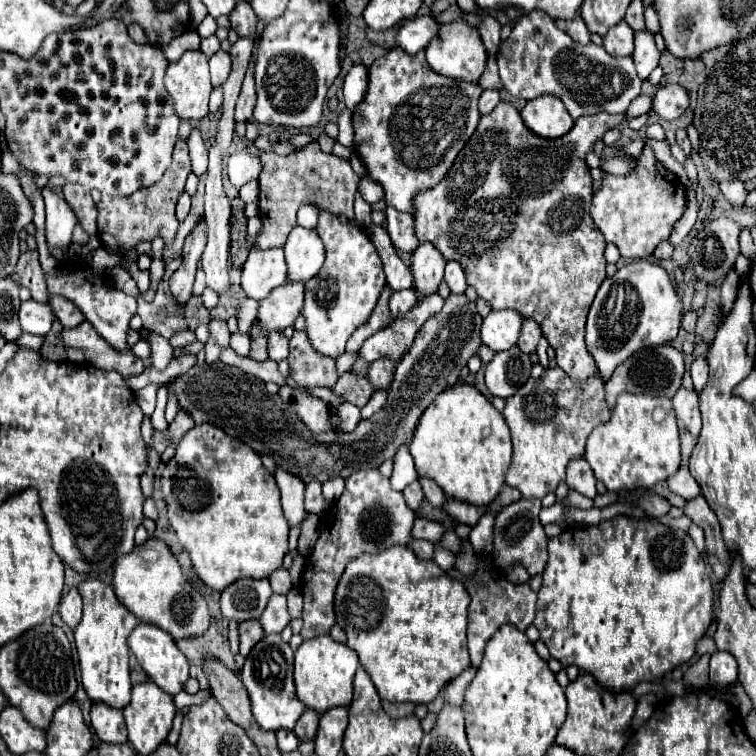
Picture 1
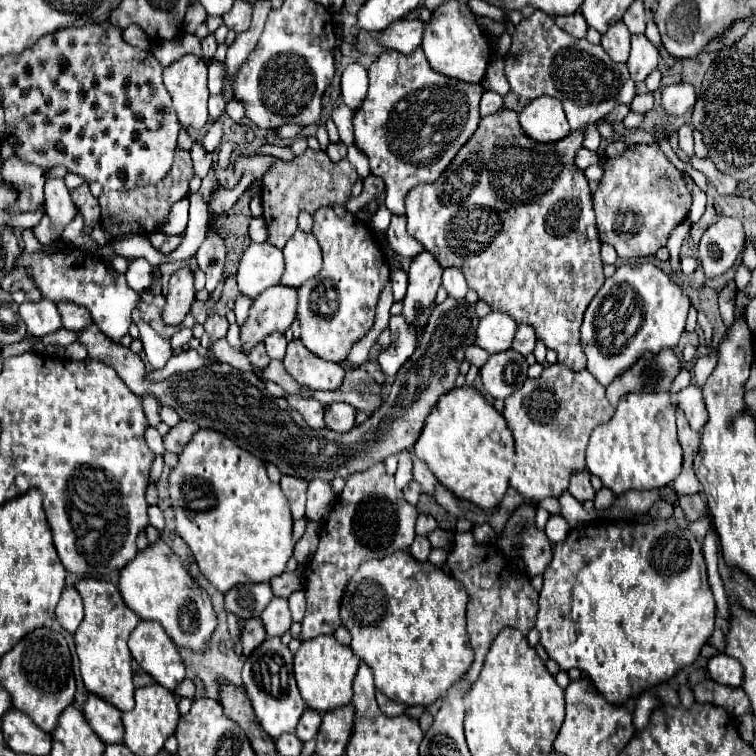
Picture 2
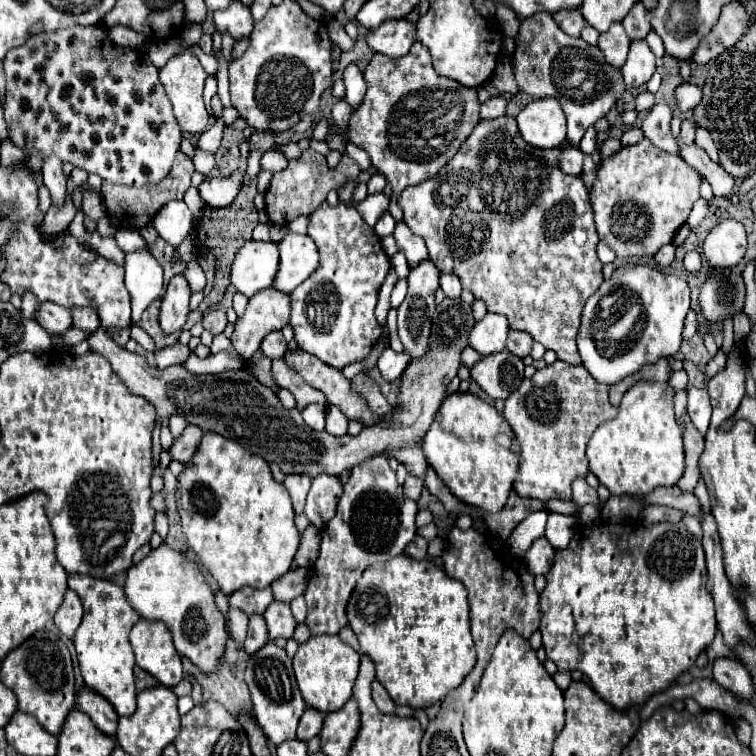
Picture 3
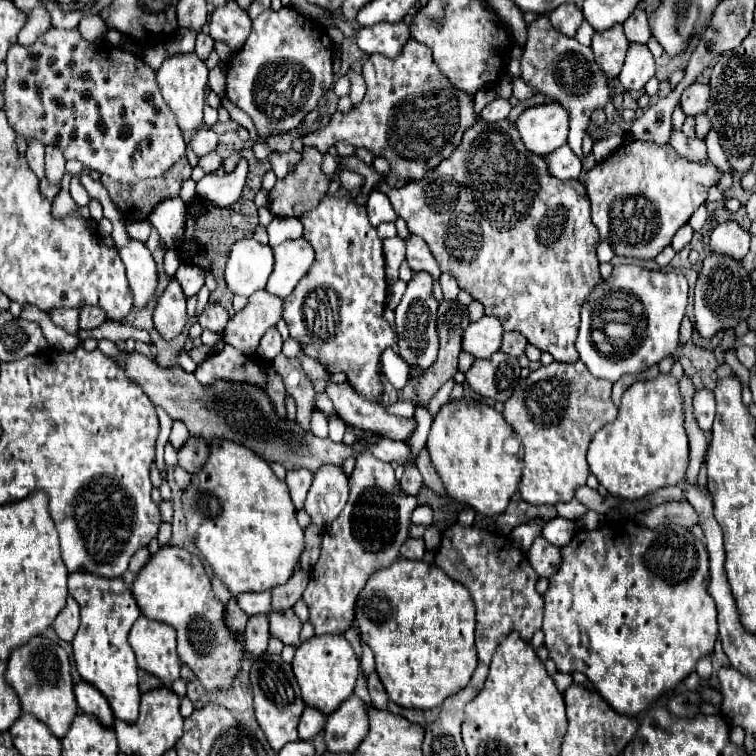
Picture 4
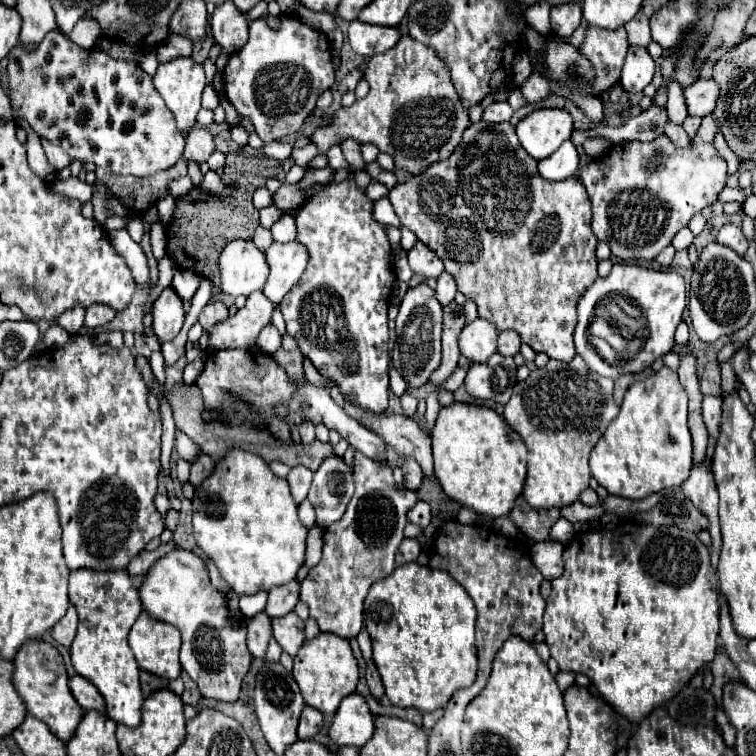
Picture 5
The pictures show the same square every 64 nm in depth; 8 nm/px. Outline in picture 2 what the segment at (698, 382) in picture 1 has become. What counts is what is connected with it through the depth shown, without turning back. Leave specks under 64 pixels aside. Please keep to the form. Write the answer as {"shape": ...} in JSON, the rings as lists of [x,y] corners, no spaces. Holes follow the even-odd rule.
{"shape":[[[714,352],[709,355],[702,356],[695,361],[693,370],[698,387],[702,387],[707,378],[714,371],[717,364],[717,359],[718,354],[717,352]]]}

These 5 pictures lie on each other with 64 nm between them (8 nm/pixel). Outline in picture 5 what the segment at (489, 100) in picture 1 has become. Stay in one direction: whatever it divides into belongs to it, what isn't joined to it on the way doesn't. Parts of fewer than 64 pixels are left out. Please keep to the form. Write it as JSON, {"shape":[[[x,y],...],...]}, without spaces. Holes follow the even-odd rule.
{"shape":[[[492,102],[486,110],[484,110],[484,118],[486,122],[508,122],[512,118],[514,110],[510,108],[508,102]]]}

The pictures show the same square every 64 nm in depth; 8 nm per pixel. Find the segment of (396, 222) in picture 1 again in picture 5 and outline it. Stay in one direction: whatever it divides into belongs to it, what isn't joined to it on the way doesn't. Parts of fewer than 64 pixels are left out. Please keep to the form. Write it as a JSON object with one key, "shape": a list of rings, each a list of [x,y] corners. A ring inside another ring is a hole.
{"shape":[[[420,242],[408,252],[408,260],[410,260],[410,266],[416,274],[422,274],[422,276],[430,276],[430,278],[438,278],[444,270],[442,266],[442,260],[426,246],[422,246]]]}

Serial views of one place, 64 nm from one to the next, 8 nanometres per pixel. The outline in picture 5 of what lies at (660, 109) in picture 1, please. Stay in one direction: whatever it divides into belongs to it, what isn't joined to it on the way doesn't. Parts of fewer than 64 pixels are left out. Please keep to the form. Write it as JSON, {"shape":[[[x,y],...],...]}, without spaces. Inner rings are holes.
{"shape":[[[700,78],[698,82],[694,82],[690,88],[684,90],[686,96],[686,104],[688,104],[688,112],[692,116],[708,116],[714,112],[716,102],[720,98],[720,86],[710,78],[704,80]]]}

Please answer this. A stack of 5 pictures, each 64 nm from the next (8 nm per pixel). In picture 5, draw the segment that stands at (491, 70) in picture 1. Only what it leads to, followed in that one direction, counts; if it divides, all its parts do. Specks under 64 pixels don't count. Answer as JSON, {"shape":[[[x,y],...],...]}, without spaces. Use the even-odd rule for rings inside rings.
{"shape":[[[532,74],[532,76],[524,82],[522,92],[524,92],[524,96],[526,96],[528,102],[540,102],[540,100],[544,100],[544,98],[548,98],[548,96],[552,94],[552,90],[550,90],[550,86],[548,86],[548,80],[542,78],[540,74]]]}

